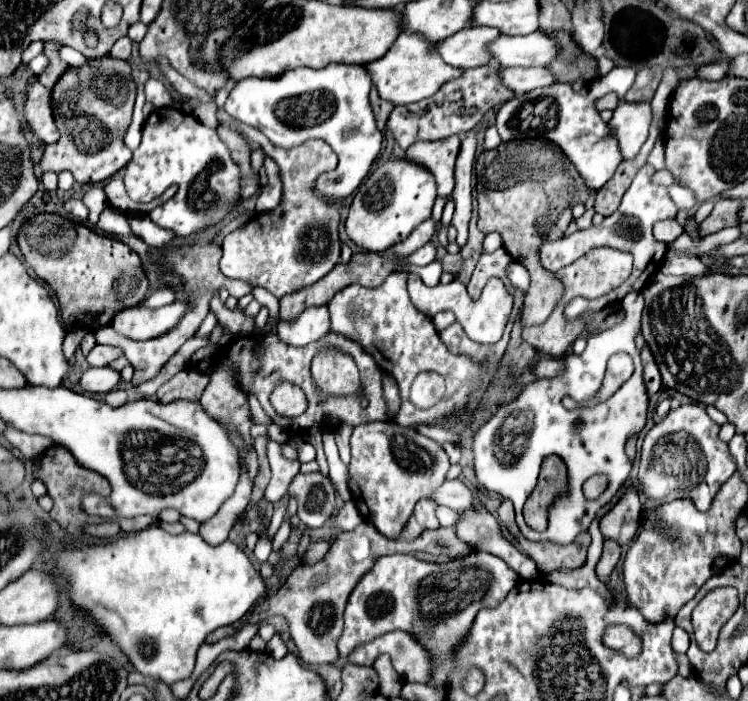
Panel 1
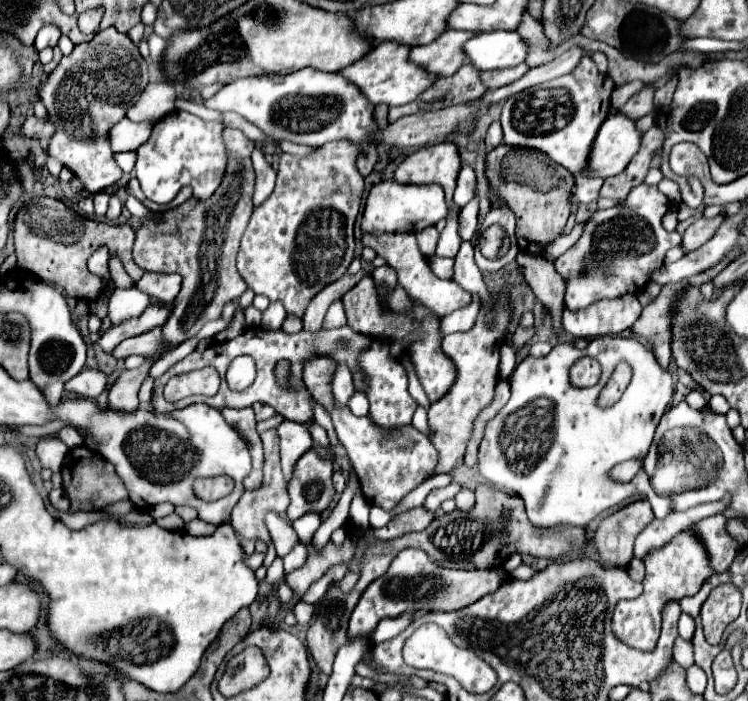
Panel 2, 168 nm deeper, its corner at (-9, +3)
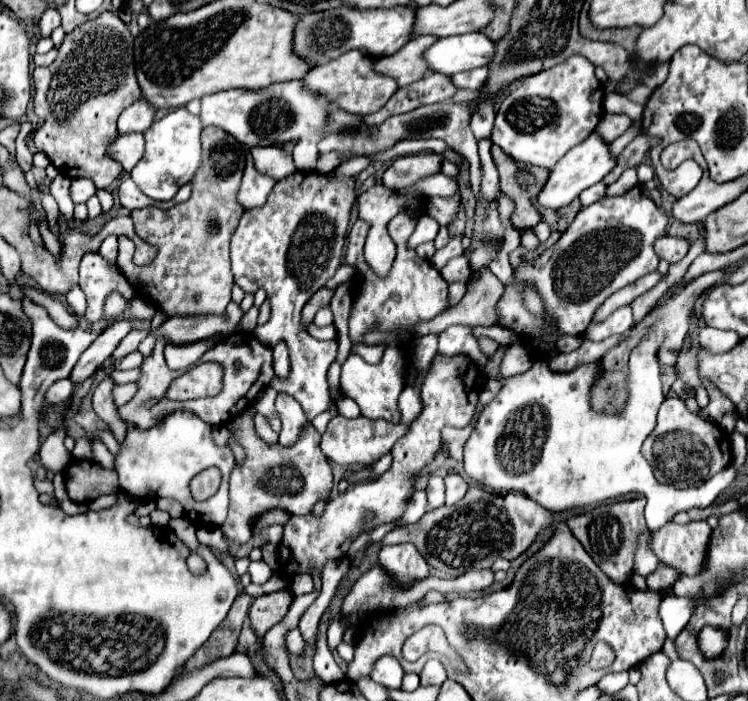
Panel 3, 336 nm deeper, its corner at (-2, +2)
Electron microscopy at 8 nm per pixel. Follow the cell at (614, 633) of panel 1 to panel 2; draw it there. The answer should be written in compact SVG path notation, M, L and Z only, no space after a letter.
M690 531L678 533L662 549L650 551L644 559L644 565L646 565L646 577L642 581L644 593L642 593L642 597L636 597L632 601L620 601L616 605L614 617L612 617L612 629L614 629L616 637L620 641L628 643L630 647L636 647L636 649L642 649L642 651L652 651L656 647L658 637L660 637L662 607L668 601L680 601L682 597L696 595L700 591L702 583L710 575L714 575L714 571L708 563L706 549L702 547L702 543Z

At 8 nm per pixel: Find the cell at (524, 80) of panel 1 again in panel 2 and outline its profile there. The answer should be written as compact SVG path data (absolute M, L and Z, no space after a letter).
M520 63L516 67L508 67L508 69L494 69L494 71L482 71L480 79L482 83L486 83L486 89L498 89L502 85L510 85L516 79L520 79L526 73L526 63Z

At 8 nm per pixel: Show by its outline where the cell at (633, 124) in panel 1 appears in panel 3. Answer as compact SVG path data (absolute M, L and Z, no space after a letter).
M591 132L581 144L577 144L575 148L571 148L563 160L559 160L559 164L555 164L555 168L551 170L549 174L549 180L545 184L545 188L539 192L539 204L545 206L545 208L553 208L553 210L559 210L567 204L571 204L573 198L577 198L581 194L581 190L601 182L617 164L617 158L611 154L609 150L609 144L597 134L597 132Z

